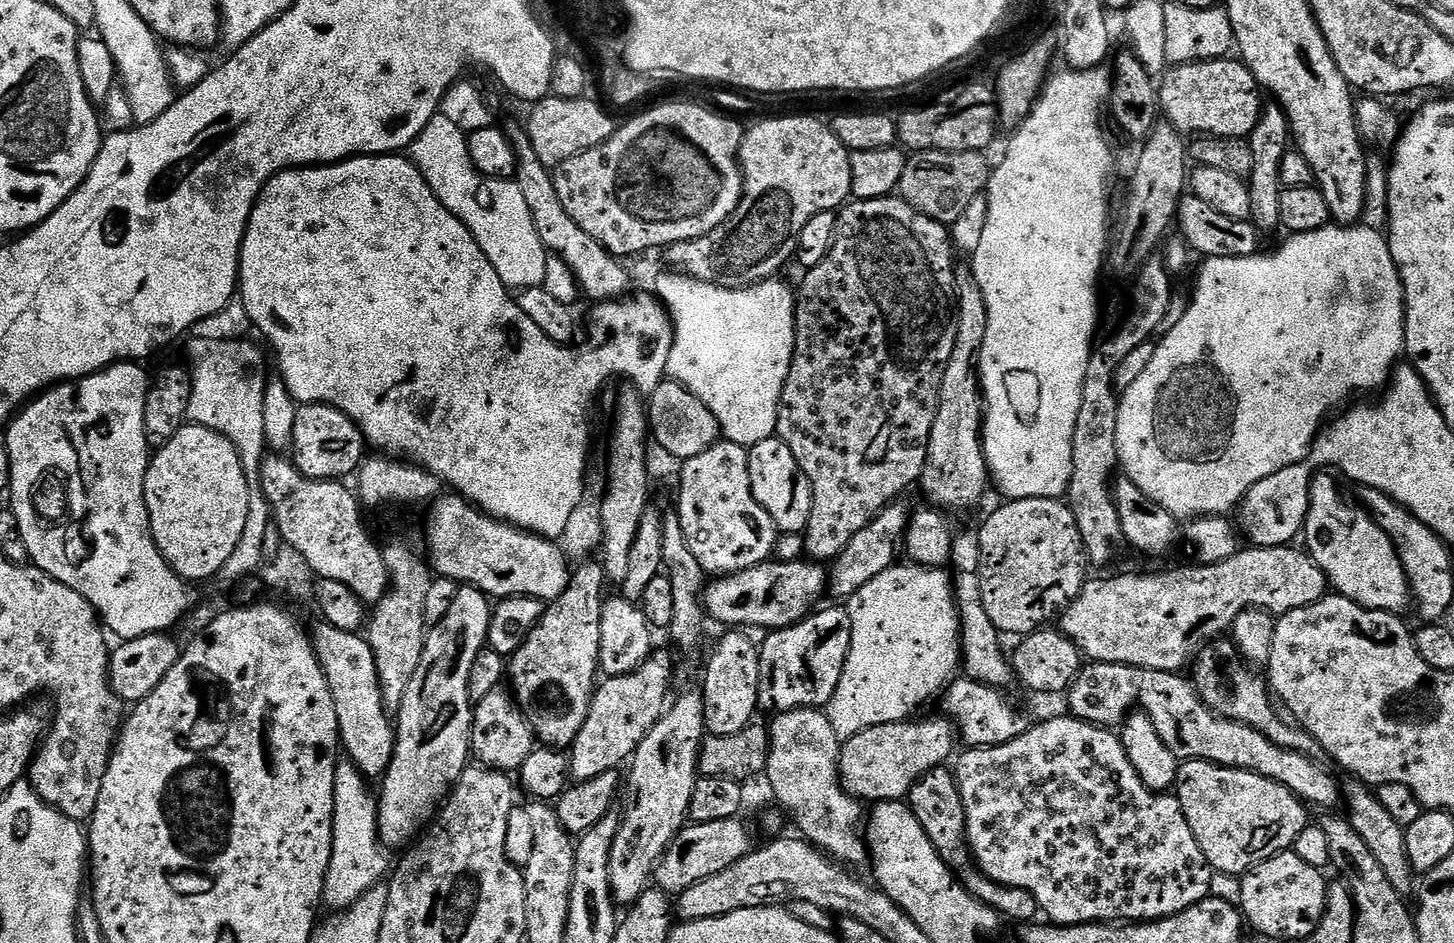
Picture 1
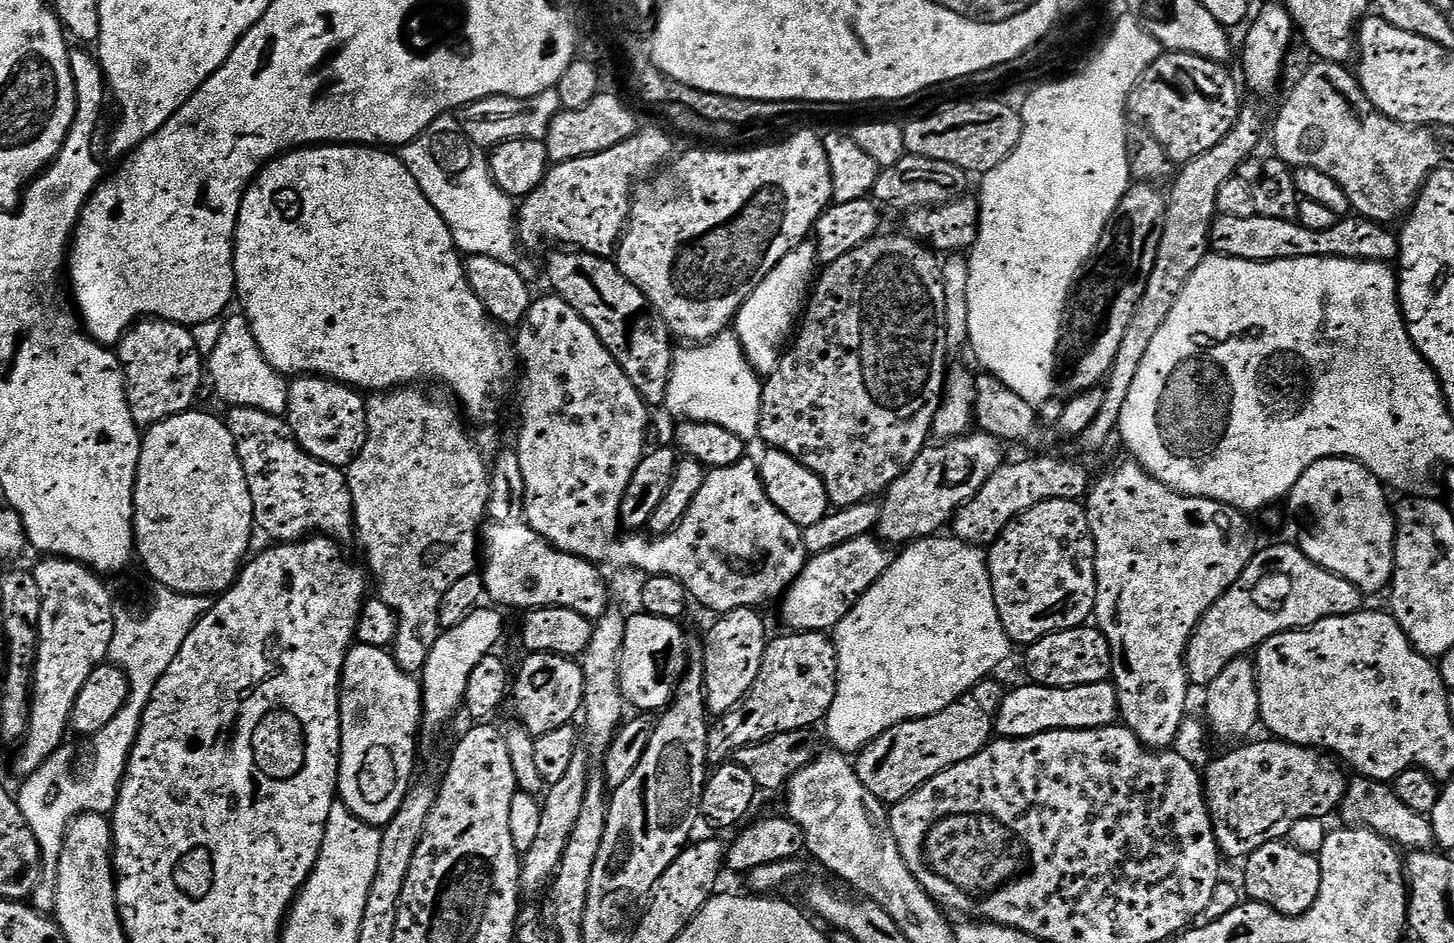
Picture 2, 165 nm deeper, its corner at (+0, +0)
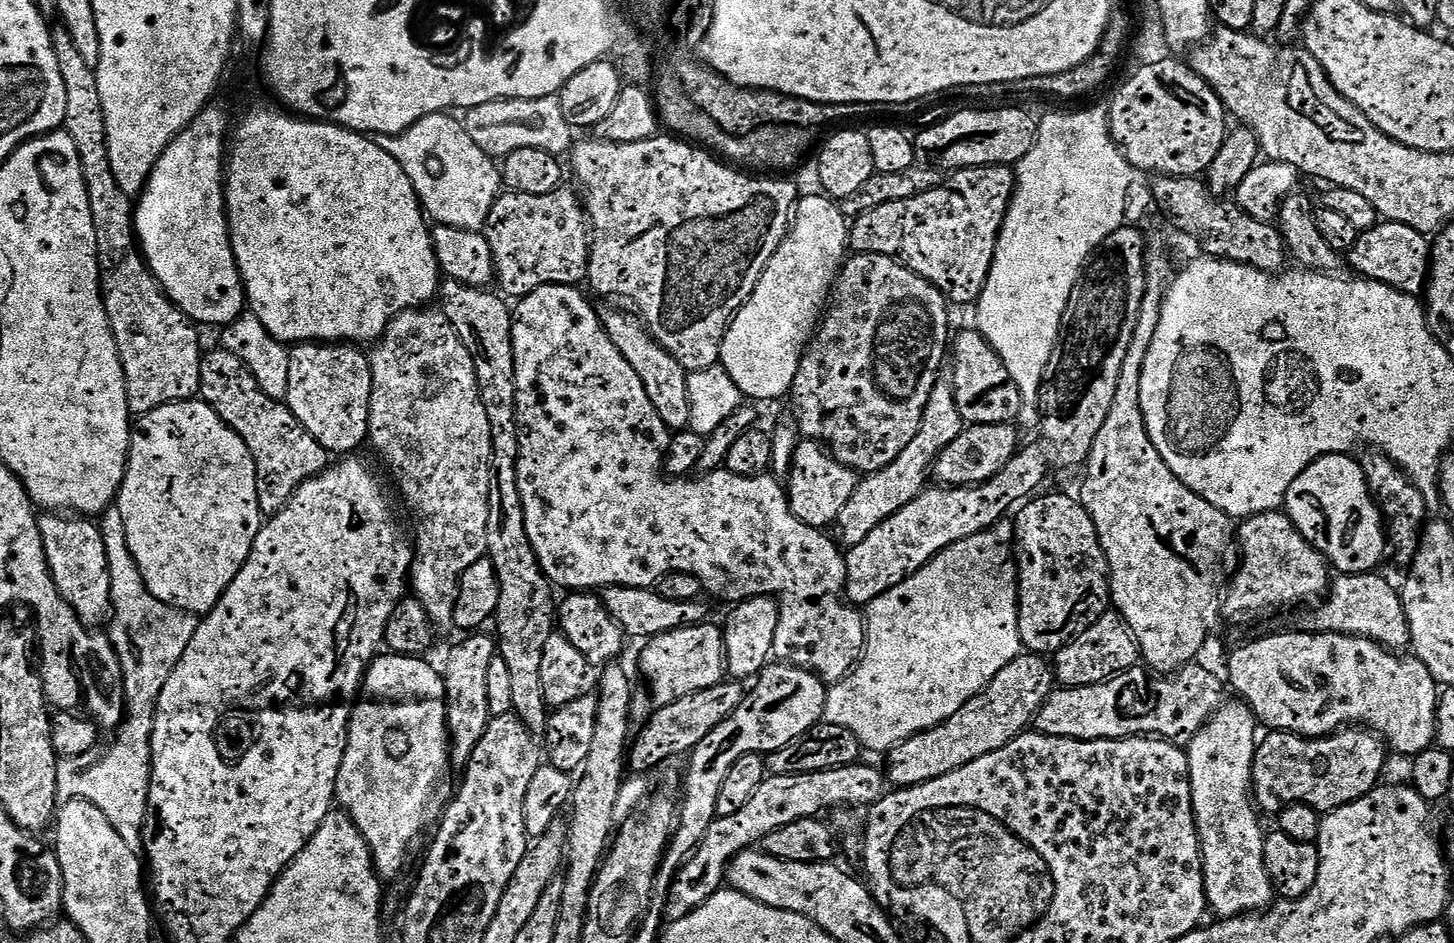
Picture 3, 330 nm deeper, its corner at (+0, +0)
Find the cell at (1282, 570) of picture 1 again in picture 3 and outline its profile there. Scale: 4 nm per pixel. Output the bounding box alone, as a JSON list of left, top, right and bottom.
[1303,572,1412,650]

